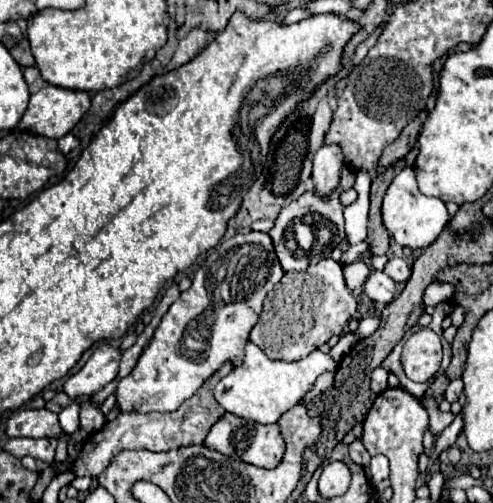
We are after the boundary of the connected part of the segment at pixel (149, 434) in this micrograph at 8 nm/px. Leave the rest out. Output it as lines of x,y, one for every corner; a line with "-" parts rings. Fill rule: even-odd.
226,361
204,385
202,389
192,395
188,401
184,401
176,411
172,413
136,413
136,411
122,411
116,419
108,421
108,425
104,425
104,429
100,429
98,433
90,435
82,447
80,457
74,461
72,465
72,473
76,477
98,477
110,463
110,459
124,451
124,449
148,449
154,453
160,451
170,451
170,449
178,449
184,445
192,445
192,443
204,443
204,439
208,437
212,425
226,413
214,399
212,389
216,387
216,383
228,375
232,371
232,363

